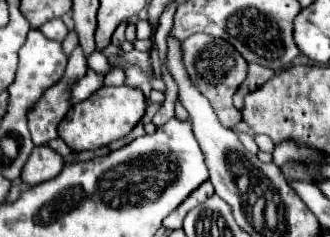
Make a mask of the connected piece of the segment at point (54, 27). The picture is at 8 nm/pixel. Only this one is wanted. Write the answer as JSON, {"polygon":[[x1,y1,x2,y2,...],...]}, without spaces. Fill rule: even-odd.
{"polygon":[[52,19,52,21,48,21,48,23,44,23,42,27,40,27,40,31,48,37,48,39,54,39,54,41,64,41,64,37,68,35,68,27,64,25,64,21,62,19]]}

